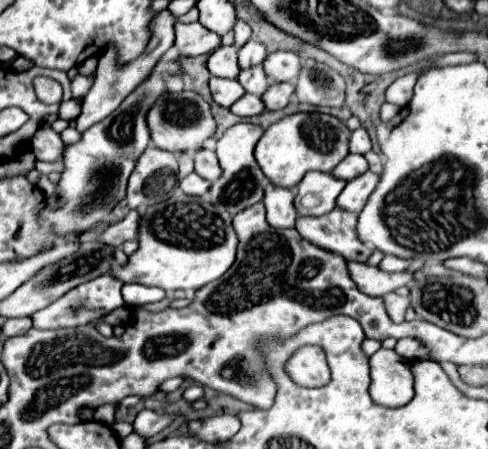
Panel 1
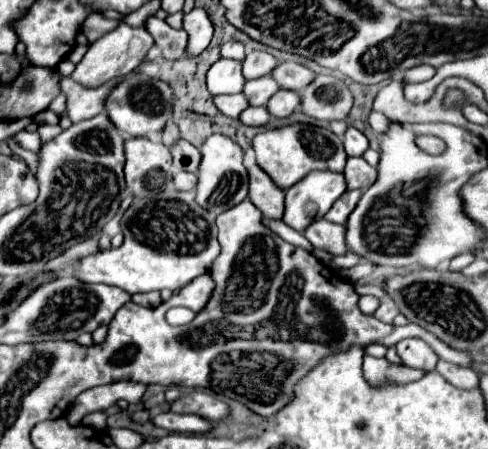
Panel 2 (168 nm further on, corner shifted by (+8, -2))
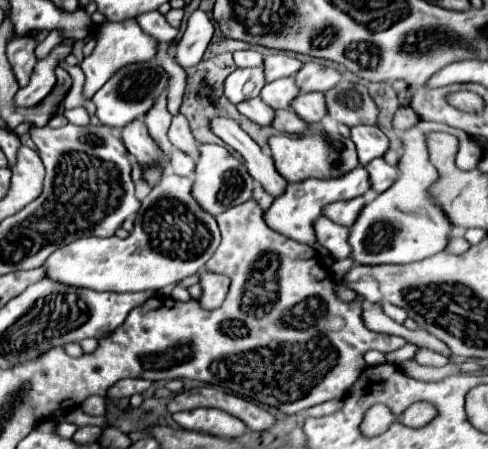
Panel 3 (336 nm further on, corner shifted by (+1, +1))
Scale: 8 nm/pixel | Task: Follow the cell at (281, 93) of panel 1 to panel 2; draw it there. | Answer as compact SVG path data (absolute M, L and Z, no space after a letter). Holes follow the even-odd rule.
M280 90L276 92L268 102L268 112L276 118L288 118L296 108L300 106L298 92L292 90Z

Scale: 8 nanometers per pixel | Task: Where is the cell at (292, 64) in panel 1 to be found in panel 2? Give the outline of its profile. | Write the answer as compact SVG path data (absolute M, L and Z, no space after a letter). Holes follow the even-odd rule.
M282 62L272 72L272 78L280 84L280 88L296 90L296 92L304 90L304 86L308 86L314 76L316 74L310 68L296 62Z

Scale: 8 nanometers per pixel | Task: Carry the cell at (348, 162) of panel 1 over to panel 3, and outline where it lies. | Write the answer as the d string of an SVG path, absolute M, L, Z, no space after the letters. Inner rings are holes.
M381 157L373 159L369 165L365 165L367 173L369 173L369 183L371 183L371 191L381 193L389 187L389 183L393 183L397 179L397 169L387 165Z

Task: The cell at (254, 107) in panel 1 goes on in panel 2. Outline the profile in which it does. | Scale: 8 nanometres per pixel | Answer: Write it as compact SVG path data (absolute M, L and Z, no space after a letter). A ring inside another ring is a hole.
M248 106L248 110L244 110L244 114L240 116L240 120L246 126L266 126L270 122L270 112L264 106Z

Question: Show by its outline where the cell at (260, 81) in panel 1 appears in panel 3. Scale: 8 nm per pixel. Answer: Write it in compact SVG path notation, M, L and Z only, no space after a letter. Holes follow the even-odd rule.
M293 77L277 79L275 83L267 83L261 89L261 99L273 109L289 109L289 103L295 99L295 95L299 95L299 89Z

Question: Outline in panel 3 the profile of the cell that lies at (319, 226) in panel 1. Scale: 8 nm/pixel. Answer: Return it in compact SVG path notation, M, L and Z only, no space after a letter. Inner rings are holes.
M321 217L315 221L315 233L319 243L335 257L335 259L345 259L351 255L351 247L349 247L349 229L333 223L327 217Z

